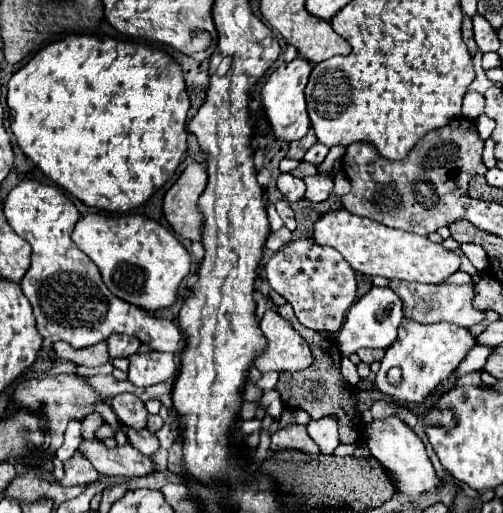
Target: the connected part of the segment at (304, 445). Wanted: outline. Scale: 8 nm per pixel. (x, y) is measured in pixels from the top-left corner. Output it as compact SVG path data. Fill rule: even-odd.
M289 425L285 429L275 431L271 435L271 451L281 451L281 449L295 449L307 453L313 459L319 457L319 447L307 435L305 425Z

